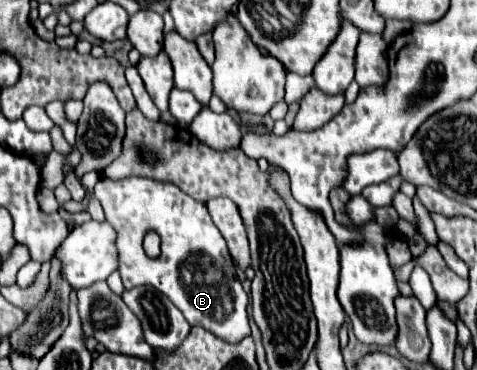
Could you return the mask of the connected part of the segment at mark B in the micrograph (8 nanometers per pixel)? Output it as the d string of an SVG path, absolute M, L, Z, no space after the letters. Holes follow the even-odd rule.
M136 176L124 178L124 180L102 178L96 184L94 194L104 206L106 220L116 230L118 270L120 270L124 288L134 288L140 284L158 288L162 294L166 294L172 300L172 304L184 314L184 318L192 326L204 326L226 344L238 344L242 338L250 336L250 324L248 324L248 314L246 314L248 294L244 292L240 280L234 274L236 270L232 264L232 256L226 248L226 240L214 226L208 206L204 202L194 200L192 196L188 196L174 184L162 184L156 180L146 180L146 178L136 178ZM148 230L158 232L158 236L162 238L162 254L156 260L148 258L142 248L142 238Z

